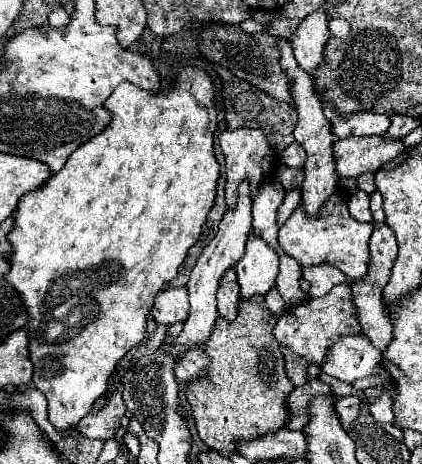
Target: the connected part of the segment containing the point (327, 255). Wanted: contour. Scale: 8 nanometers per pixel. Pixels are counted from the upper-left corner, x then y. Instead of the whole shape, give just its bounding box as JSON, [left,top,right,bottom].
[279,188,373,282]

